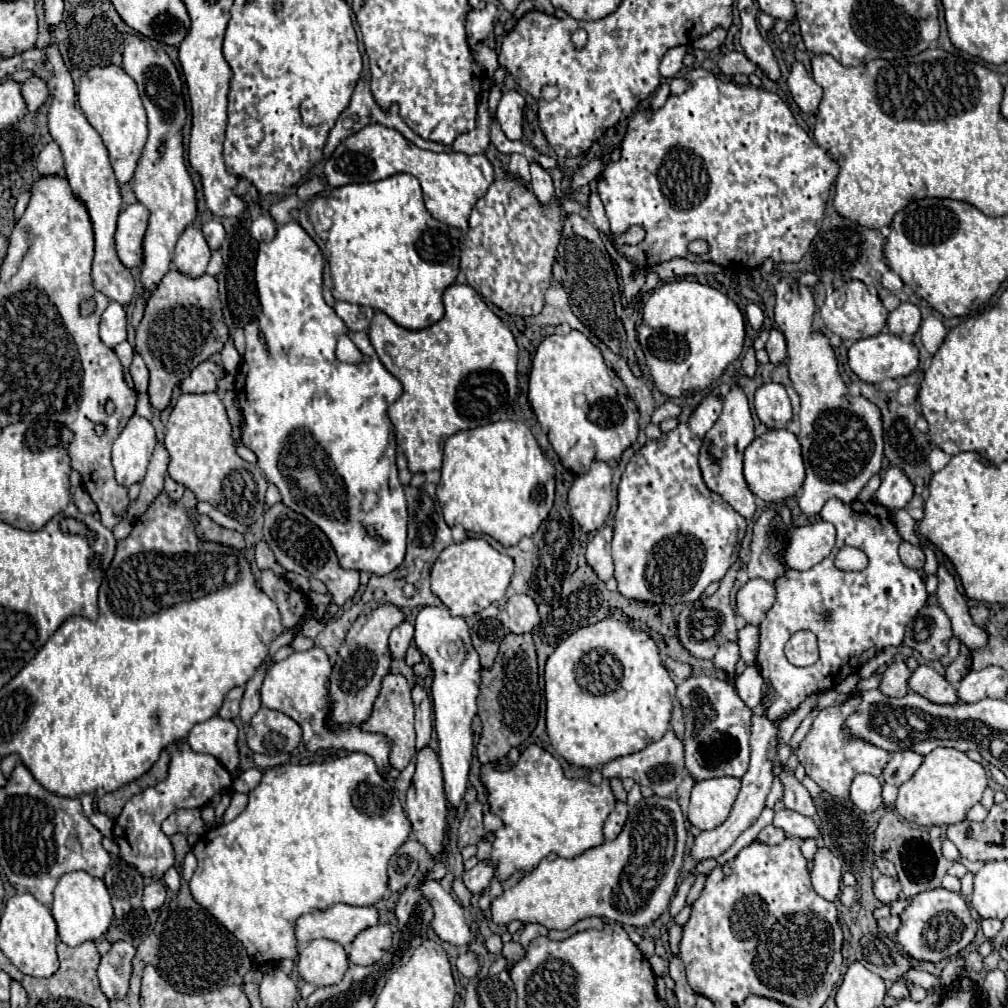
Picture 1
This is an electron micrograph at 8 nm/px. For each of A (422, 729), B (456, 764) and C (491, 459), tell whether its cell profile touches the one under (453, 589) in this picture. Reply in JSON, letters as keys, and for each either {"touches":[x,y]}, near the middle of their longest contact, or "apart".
{"A":"apart","B":{"touches":[451,613]},"C":{"touches":[474,532]}}

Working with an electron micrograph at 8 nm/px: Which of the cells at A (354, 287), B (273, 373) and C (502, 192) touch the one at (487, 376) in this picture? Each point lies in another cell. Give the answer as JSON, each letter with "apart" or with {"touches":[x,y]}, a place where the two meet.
{"A":{"touches":[426,326]},"B":{"touches":[397,380]},"C":{"touches":[477,292]}}

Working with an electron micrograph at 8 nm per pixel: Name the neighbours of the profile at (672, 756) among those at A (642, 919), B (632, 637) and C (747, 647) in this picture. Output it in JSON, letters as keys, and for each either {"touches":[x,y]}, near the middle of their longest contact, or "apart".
{"A":{"touches":[664,796]},"B":{"touches":[635,752]},"C":"apart"}

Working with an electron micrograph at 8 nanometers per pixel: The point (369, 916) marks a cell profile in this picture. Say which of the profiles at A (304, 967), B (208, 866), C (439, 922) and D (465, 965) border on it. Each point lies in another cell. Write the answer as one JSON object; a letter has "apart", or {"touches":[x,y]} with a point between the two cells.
{"A":{"touches":[327,938]},"B":{"touches":[325,909]},"C":"apart","D":"apart"}

